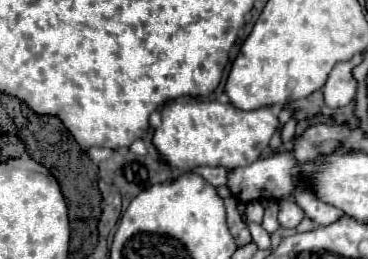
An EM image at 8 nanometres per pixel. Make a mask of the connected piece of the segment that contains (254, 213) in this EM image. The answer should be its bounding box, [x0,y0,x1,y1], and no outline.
[247,201,263,223]

